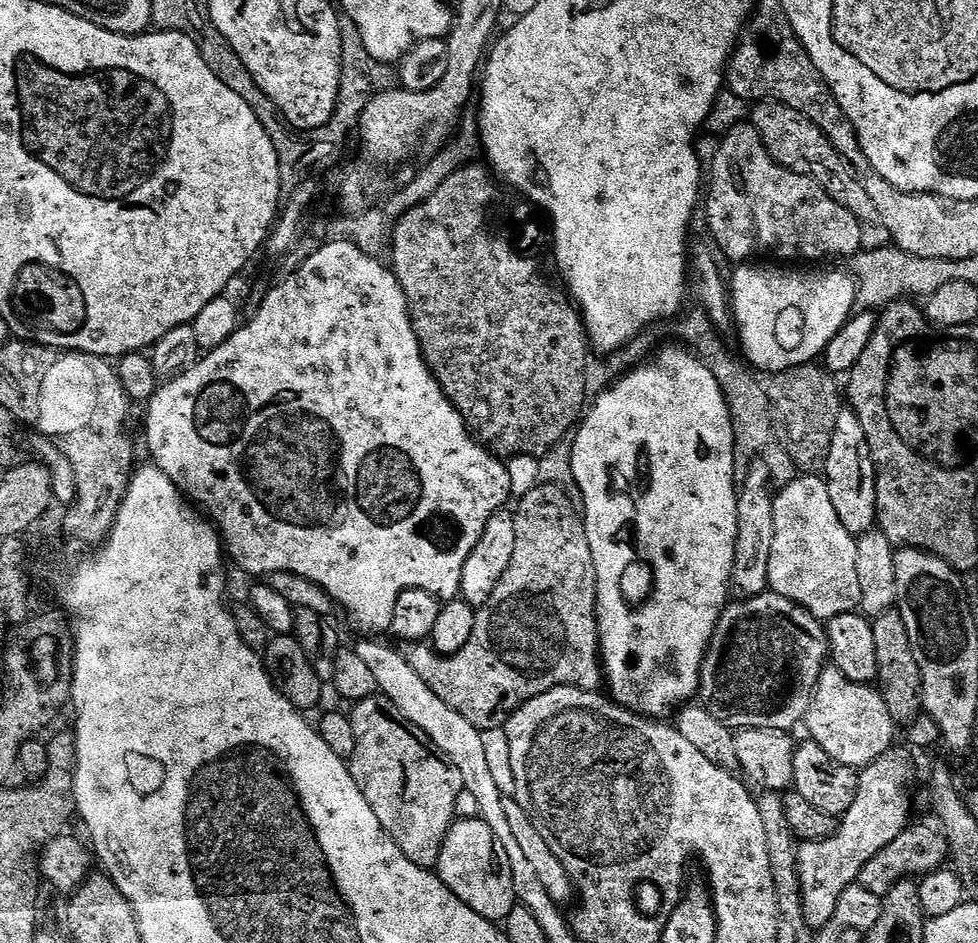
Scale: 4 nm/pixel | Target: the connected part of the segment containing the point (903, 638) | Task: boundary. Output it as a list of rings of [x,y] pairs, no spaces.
[[[893,610],[875,617],[872,620],[872,629],[878,649],[878,691],[886,702],[886,710],[890,710],[892,723],[897,726],[910,725],[914,718],[922,714],[924,691],[922,674],[918,670],[918,661],[914,659],[914,646],[910,646],[910,633],[906,631],[906,622],[902,622],[902,614],[898,610]]]

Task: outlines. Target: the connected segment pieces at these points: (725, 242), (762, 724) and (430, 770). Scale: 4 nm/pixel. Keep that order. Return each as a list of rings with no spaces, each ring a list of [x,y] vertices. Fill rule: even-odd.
[[[744,122],[744,124],[740,124],[737,126],[737,128],[732,128],[729,130],[728,133],[725,134],[724,137],[720,140],[720,145],[716,148],[716,157],[712,160],[712,181],[707,181],[706,184],[706,204],[708,200],[708,228],[710,231],[712,231],[712,236],[714,239],[716,239],[716,244],[718,247],[720,247],[719,255],[723,257],[725,256],[728,260],[736,260],[735,262],[748,262],[751,261],[753,258],[760,258],[756,256],[773,256],[771,258],[773,261],[776,262],[792,262],[788,260],[845,260],[845,262],[851,261],[853,257],[857,255],[861,251],[862,245],[860,243],[864,240],[864,232],[865,229],[862,227],[862,221],[859,220],[857,216],[854,214],[850,214],[850,210],[846,210],[846,206],[842,206],[838,202],[834,202],[834,198],[830,198],[830,194],[826,194],[826,190],[822,190],[822,186],[818,182],[814,182],[810,178],[806,178],[802,174],[794,174],[790,170],[786,170],[783,166],[781,166],[778,162],[774,162],[774,158],[769,154],[769,152],[766,150],[766,146],[762,142],[762,138],[756,133],[756,129],[752,127],[751,123]]]
[[[769,590],[762,593],[761,596],[755,596],[749,600],[737,599],[725,607],[723,614],[718,618],[716,629],[708,643],[708,653],[704,656],[704,665],[700,667],[698,700],[706,710],[710,710],[710,714],[714,714],[714,718],[718,718],[733,730],[757,728],[758,730],[782,730],[791,733],[795,724],[803,725],[805,723],[812,695],[816,692],[816,683],[820,680],[820,675],[824,672],[829,660],[828,633],[825,625],[818,618],[814,618],[814,614],[810,614],[802,606],[790,602],[790,598],[782,598],[777,592]]]
[[[377,694],[365,700],[355,701],[353,708],[356,709],[351,709],[350,715],[352,718],[352,725],[354,726],[354,738],[356,741],[354,742],[354,754],[350,761],[350,767],[352,769],[352,777],[358,786],[358,790],[362,790],[366,802],[370,802],[370,810],[374,810],[378,822],[382,822],[386,834],[398,847],[400,847],[402,854],[406,854],[406,858],[410,858],[410,862],[414,862],[419,868],[426,868],[429,870],[435,869],[440,863],[440,851],[444,845],[446,834],[457,819],[455,814],[455,803],[458,799],[458,794],[461,794],[464,790],[462,774],[458,774],[458,766],[454,766],[454,762],[447,760],[438,750],[438,746],[434,746],[432,739],[422,730],[418,730],[418,726],[414,726],[414,722],[410,722],[406,718],[406,714],[402,714],[402,710],[398,710],[398,706],[394,706],[394,702],[390,702],[383,694]]]

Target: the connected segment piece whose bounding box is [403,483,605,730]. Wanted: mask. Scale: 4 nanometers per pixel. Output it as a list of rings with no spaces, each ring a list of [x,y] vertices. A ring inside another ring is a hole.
[[[537,484],[534,490],[530,490],[530,494],[519,497],[517,504],[520,505],[517,506],[516,512],[514,511],[516,521],[514,558],[510,558],[510,566],[506,566],[506,574],[502,574],[498,586],[494,586],[494,594],[490,594],[490,602],[486,602],[478,609],[474,622],[474,634],[470,634],[470,642],[466,642],[466,646],[462,646],[462,650],[458,650],[458,654],[453,656],[439,656],[436,649],[428,642],[412,642],[403,649],[406,662],[414,666],[414,674],[418,674],[418,678],[422,678],[422,682],[426,682],[426,686],[430,686],[430,690],[434,690],[434,694],[438,694],[438,698],[442,698],[442,702],[450,706],[450,710],[462,714],[466,722],[470,722],[481,730],[503,728],[513,712],[520,709],[527,700],[538,698],[538,694],[546,694],[555,688],[581,688],[587,692],[600,692],[605,683],[604,669],[600,659],[600,631],[596,622],[594,554],[590,554],[590,542],[586,538],[581,513],[577,505],[573,504],[570,498],[566,498],[564,491],[553,484]]]

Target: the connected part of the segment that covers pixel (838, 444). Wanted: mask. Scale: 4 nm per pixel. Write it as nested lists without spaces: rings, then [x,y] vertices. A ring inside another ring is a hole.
[[[851,407],[840,409],[822,476],[828,481],[830,502],[834,502],[834,511],[842,521],[842,526],[846,526],[846,530],[850,530],[850,534],[857,538],[873,531],[877,527],[874,458],[870,454],[870,442],[866,442],[866,430],[862,430],[862,422],[858,422]]]

